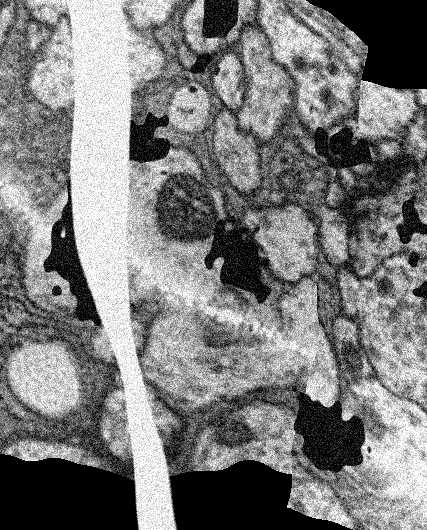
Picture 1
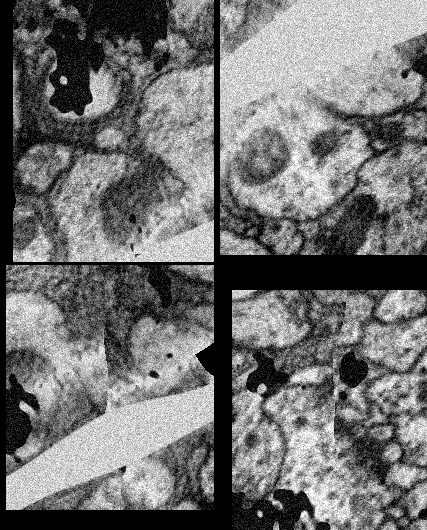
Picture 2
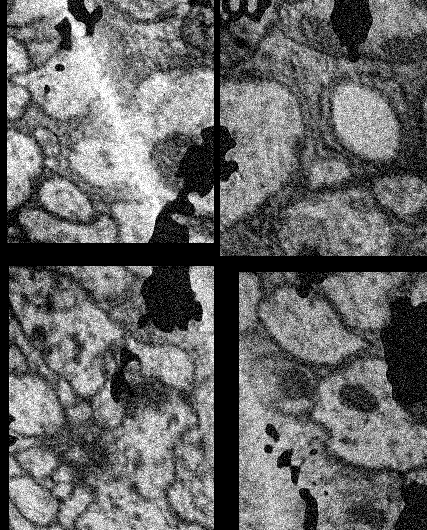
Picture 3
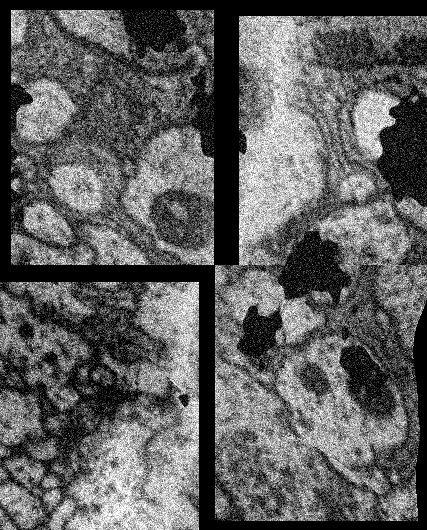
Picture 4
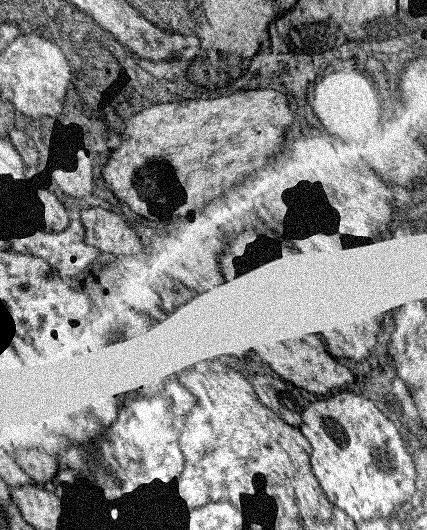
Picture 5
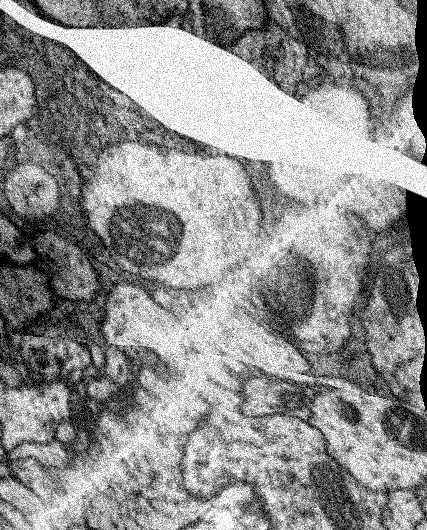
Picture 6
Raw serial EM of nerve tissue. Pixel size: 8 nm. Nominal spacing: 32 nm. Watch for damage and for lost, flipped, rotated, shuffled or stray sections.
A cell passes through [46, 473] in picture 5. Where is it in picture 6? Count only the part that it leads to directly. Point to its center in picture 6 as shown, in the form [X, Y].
[33, 475]

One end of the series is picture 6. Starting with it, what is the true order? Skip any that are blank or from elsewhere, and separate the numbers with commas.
6, 2, 1, 4, 3, 5

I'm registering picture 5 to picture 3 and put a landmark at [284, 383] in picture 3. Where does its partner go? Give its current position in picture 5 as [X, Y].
[277, 397]

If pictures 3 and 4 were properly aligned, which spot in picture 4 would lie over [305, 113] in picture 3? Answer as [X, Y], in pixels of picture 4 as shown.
[326, 130]

